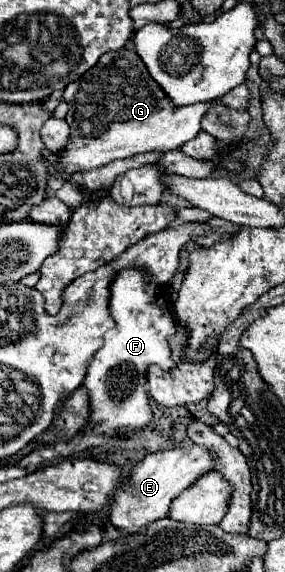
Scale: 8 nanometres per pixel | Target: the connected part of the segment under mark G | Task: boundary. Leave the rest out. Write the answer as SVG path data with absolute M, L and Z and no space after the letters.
M128 48L104 54L96 68L90 68L80 80L66 86L64 100L68 104L66 122L70 126L70 142L56 156L60 170L68 174L100 168L112 160L150 150L178 150L202 130L200 120L212 106L208 102L172 108L168 96L156 86L140 56Z

